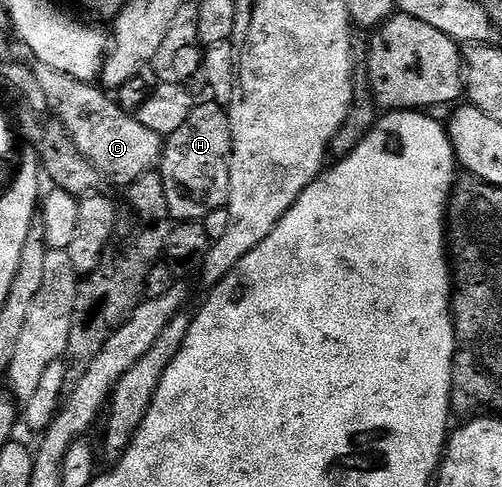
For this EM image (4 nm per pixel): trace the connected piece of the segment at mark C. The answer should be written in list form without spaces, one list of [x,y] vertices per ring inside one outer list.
[[[43,67],[37,68],[36,74],[42,83],[42,91],[46,91],[48,109],[56,112],[55,120],[64,126],[78,151],[82,151],[107,180],[109,177],[114,184],[127,187],[147,178],[147,173],[159,166],[165,138],[142,127],[135,115],[113,98],[111,101],[108,98],[111,96],[99,84],[79,81],[74,75]]]

